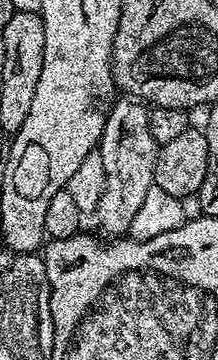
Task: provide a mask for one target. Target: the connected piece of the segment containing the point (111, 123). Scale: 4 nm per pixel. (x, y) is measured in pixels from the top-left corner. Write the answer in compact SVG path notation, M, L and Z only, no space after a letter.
M115 97L104 124L102 139L98 141L96 153L104 160L104 192L96 204L93 217L98 218L98 226L103 235L122 236L127 233L136 217L136 211L144 201L148 188L155 186L154 169L158 159L159 144L152 138L152 128L148 128L150 110L140 98Z

